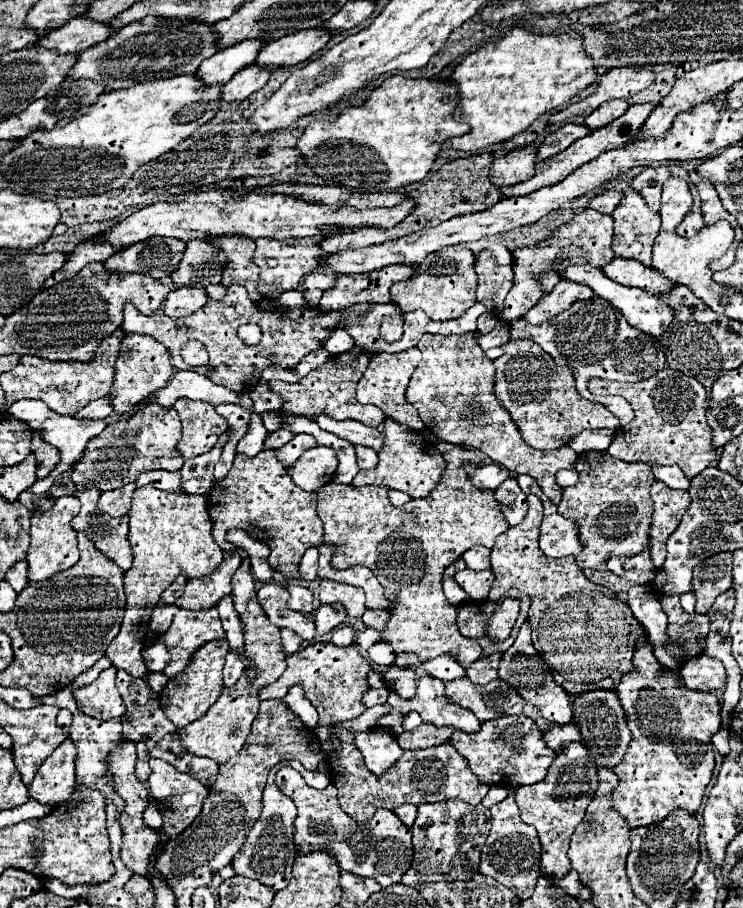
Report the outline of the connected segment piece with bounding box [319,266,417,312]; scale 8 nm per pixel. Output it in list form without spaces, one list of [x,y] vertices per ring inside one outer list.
[[[387,266],[369,274],[339,276],[337,286],[323,294],[319,308],[331,312],[363,302],[367,304],[389,302],[389,288],[395,282],[411,278],[415,272],[417,268],[409,268],[409,266]]]

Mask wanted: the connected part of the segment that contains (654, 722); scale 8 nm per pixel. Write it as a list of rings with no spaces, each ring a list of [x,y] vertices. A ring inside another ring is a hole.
[[[641,636],[635,670],[621,678],[617,698],[625,710],[631,742],[625,758],[615,766],[615,774],[621,778],[613,790],[615,810],[631,828],[661,822],[677,808],[697,814],[715,768],[711,736],[721,728],[721,706],[715,694],[681,688],[679,676],[673,670],[661,670],[647,638]]]

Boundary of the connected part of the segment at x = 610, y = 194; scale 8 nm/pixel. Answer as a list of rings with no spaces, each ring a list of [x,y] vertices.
[[[605,190],[589,202],[589,208],[597,210],[597,212],[603,212],[603,214],[611,214],[615,210],[615,206],[619,204],[619,200],[621,200],[619,190]]]

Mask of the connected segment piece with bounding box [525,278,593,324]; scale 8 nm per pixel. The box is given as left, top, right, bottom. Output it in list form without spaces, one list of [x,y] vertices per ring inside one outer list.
[[[563,278],[549,294],[545,294],[537,302],[537,306],[533,306],[525,314],[525,320],[531,322],[531,324],[547,322],[547,320],[555,318],[557,314],[561,314],[563,310],[567,310],[573,302],[587,300],[591,296],[593,296],[593,290],[589,286],[583,286],[583,284],[577,284],[577,282],[569,282],[569,280]]]

